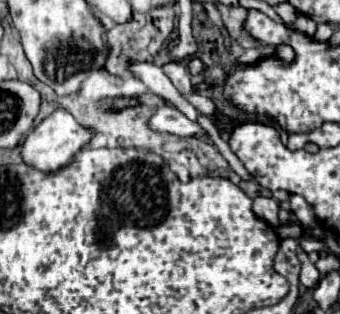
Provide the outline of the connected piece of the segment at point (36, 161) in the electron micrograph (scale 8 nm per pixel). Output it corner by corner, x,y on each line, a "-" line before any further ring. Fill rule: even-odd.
55,109
19,145
21,147
21,159
23,159
23,163
27,163
33,169
39,169
39,171
57,171
59,167
63,167
83,147
83,143
89,137
91,137
91,131
83,129
81,125
77,125
75,119
71,117
71,113
67,113
65,109

